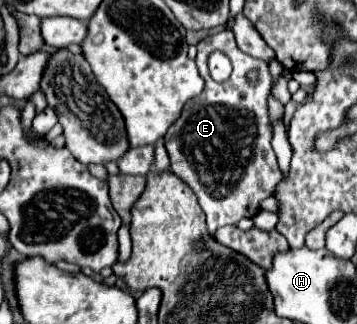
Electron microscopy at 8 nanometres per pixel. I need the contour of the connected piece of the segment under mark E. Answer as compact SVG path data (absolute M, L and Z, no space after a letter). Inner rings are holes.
M231 30L203 38L197 50L197 68L205 78L205 88L183 106L181 116L165 134L165 148L171 158L171 172L191 186L207 216L207 232L215 236L219 226L237 224L241 218L253 218L259 212L261 200L271 196L281 180L281 170L271 148L273 128L267 106L273 80L269 64L241 52ZM213 50L225 52L233 62L231 78L225 82L215 82L209 76L207 56ZM253 68L259 70L259 80L249 84L245 74Z

